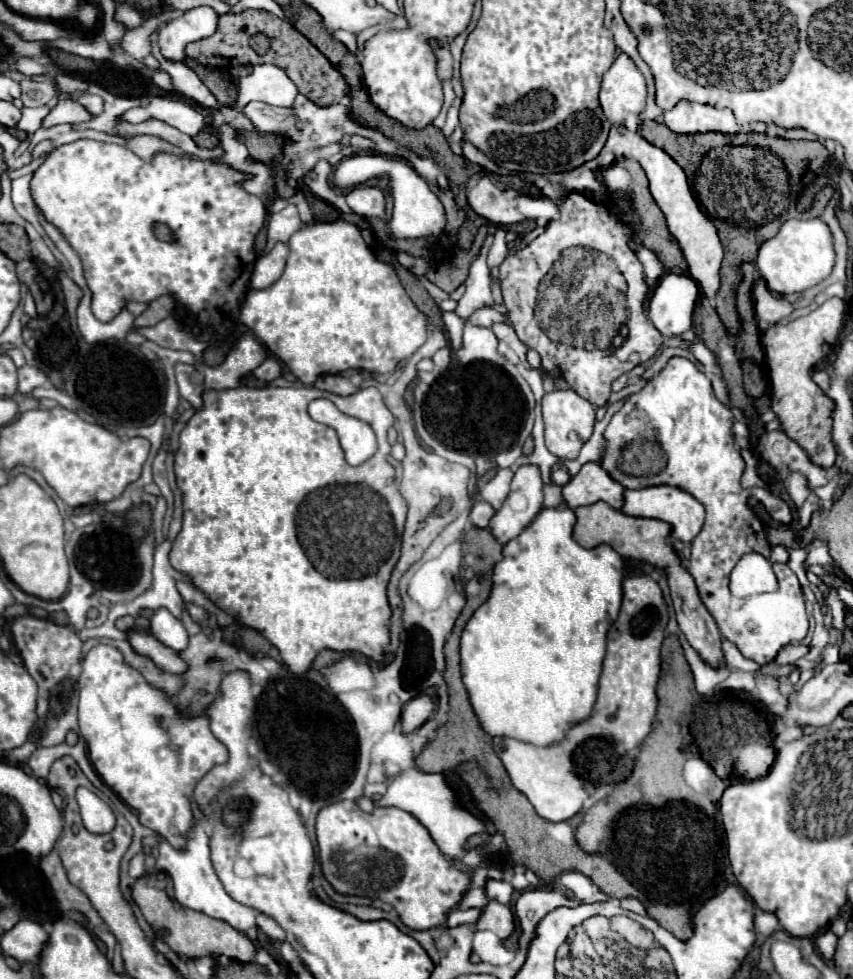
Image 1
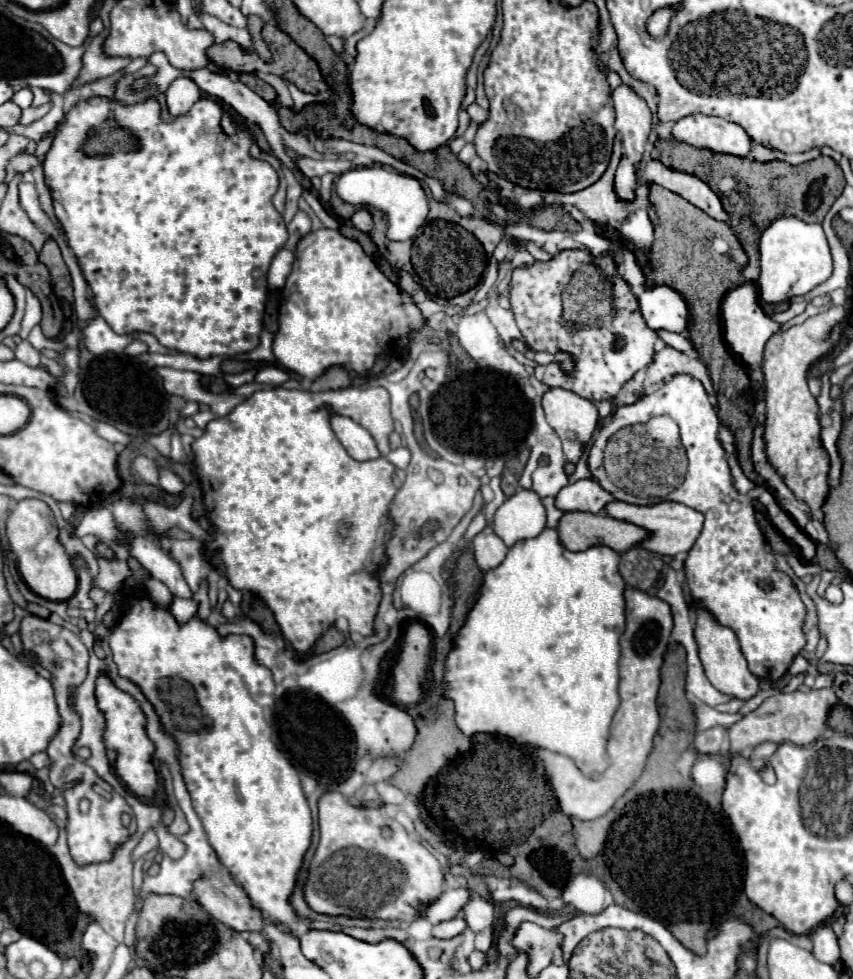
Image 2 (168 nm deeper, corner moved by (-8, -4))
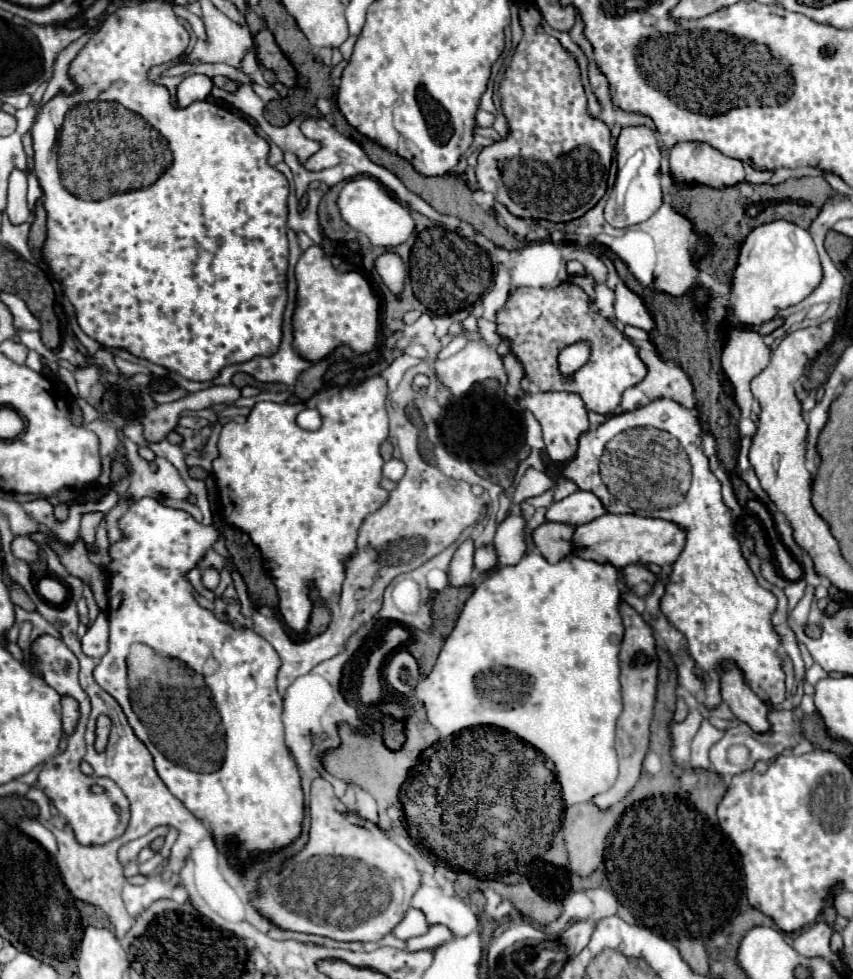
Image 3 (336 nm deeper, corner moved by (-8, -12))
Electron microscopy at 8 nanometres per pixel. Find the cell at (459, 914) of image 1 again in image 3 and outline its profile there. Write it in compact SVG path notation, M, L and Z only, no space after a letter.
M432 925L426 935L408 939L408 951L436 949L436 947L448 943L452 937L454 937L454 935L452 935L452 931L448 931L448 927L444 927L444 925Z

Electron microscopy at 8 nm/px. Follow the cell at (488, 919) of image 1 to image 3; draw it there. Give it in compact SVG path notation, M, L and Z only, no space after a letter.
M420 885L412 897L412 907L426 913L430 925L446 925L454 935L470 935L480 929L480 921L470 905L456 897L444 897L438 889Z

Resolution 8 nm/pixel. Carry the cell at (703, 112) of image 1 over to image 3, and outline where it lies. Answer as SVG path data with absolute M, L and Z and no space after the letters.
M676 143L670 149L670 173L676 183L730 187L744 181L744 163L708 147L708 143Z

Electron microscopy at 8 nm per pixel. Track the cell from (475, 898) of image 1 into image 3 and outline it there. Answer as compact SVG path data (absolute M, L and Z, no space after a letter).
M410 909L406 913L406 917L402 919L402 923L392 933L400 939L412 939L412 937L418 937L418 935L424 935L428 931L428 927L430 925L424 919L424 913L416 911L416 909Z

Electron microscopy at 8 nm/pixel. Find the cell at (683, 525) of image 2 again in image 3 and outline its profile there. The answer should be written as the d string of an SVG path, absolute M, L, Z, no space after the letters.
M604 513L602 517L576 527L574 555L592 559L598 563L612 563L616 569L622 569L630 563L672 565L680 557L684 543L686 543L686 531L672 521L638 517L638 515Z

